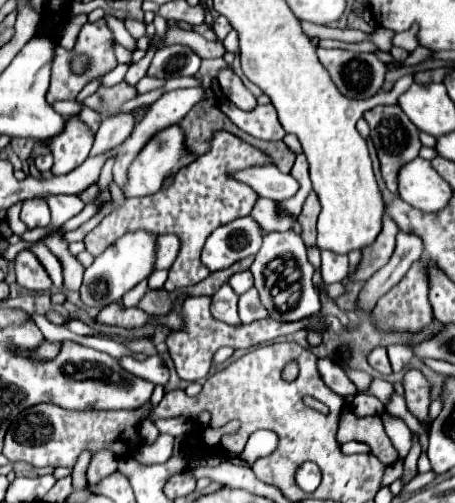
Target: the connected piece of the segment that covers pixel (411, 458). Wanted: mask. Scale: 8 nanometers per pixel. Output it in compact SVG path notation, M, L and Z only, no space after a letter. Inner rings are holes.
M413 433L413 447L405 457L405 471L403 471L403 483L409 483L411 477L417 473L417 459L421 455L421 445L419 445L419 435Z

